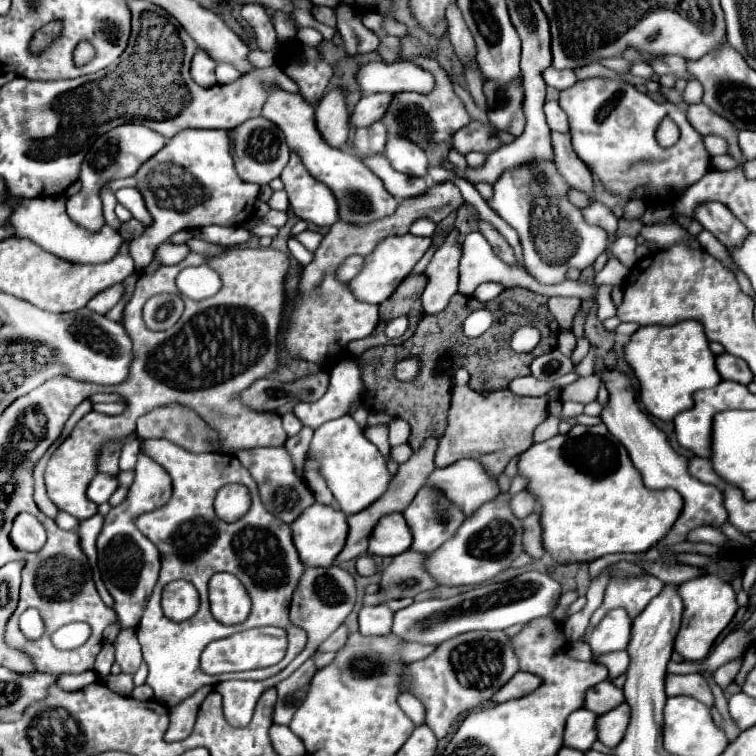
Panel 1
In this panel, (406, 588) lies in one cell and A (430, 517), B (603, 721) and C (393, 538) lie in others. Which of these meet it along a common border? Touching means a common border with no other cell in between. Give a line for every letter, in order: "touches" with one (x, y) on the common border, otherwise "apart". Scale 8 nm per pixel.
A: touches (417, 551)
B: apart
C: touches (399, 553)

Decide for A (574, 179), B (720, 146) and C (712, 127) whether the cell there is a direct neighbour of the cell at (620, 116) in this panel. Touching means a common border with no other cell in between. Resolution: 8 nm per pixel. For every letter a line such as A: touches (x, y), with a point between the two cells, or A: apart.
A: touches (579, 157)
B: touches (706, 147)
C: touches (692, 126)

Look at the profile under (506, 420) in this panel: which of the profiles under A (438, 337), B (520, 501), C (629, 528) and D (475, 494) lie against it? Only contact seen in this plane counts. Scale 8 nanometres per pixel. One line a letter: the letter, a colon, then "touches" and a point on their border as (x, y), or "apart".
A: touches (470, 387)
B: apart
C: touches (525, 449)
D: touches (470, 459)

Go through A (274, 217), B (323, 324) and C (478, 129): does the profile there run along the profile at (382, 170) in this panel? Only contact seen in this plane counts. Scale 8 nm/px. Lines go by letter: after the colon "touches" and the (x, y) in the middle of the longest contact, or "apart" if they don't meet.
A: apart
B: touches (416, 196)
C: apart

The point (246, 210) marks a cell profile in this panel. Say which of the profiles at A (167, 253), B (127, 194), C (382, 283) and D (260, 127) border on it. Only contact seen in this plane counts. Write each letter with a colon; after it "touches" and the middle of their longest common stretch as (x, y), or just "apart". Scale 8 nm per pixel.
A: touches (156, 248)
B: touches (146, 207)
C: apart
D: touches (234, 166)

